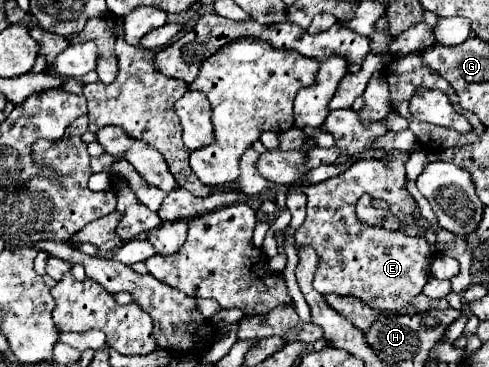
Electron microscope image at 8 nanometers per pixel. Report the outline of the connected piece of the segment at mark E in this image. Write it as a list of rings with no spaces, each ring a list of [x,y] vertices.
[[[389,152],[389,162],[357,160],[343,174],[323,180],[315,186],[291,188],[289,192],[307,194],[307,218],[295,232],[295,246],[311,246],[319,252],[321,262],[315,272],[315,290],[321,294],[355,296],[371,308],[401,310],[413,296],[421,294],[427,284],[425,262],[431,256],[431,246],[425,238],[405,236],[401,230],[389,232],[385,228],[363,226],[355,216],[355,204],[361,194],[383,198],[399,220],[407,220],[417,208],[415,198],[405,188],[405,164],[409,152]]]

